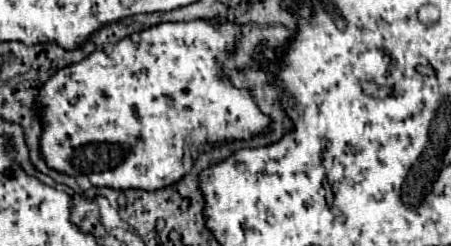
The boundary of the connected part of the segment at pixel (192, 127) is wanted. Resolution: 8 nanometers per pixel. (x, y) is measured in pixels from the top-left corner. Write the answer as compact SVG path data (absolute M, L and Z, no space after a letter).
M229 19L159 23L117 41L109 55L95 51L91 57L59 69L41 87L39 95L47 125L41 135L43 159L61 173L85 175L95 187L153 191L181 181L195 165L205 143L217 145L265 133L271 127L271 117L261 113L249 89L237 89L221 75L221 59L237 51L239 39L241 25Z

